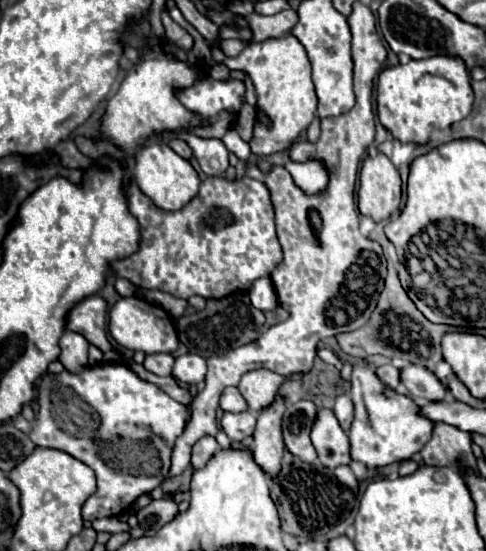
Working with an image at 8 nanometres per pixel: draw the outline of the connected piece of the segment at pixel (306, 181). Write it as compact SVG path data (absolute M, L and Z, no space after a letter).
M316 158L304 160L304 162L288 160L284 168L292 174L294 184L300 190L304 190L306 196L316 196L326 192L330 176L328 176L328 166L324 164L324 160L316 160Z

